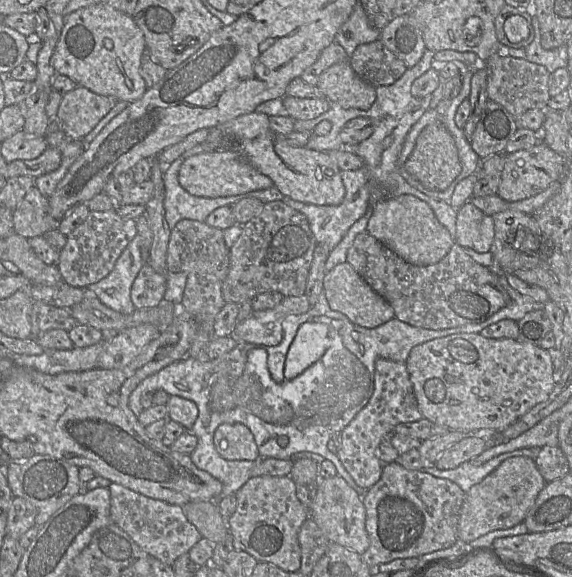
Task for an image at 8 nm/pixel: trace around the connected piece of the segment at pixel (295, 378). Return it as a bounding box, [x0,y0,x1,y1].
[129,274,543,506]

